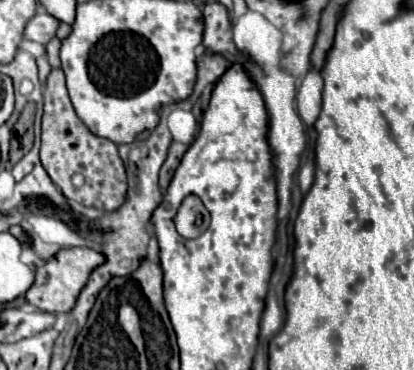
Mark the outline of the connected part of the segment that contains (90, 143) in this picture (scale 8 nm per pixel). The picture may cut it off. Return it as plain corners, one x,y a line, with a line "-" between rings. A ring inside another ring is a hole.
52,69
46,87
44,87
44,115
42,115
42,145
40,145
40,161
50,175
52,183
60,187
62,195
74,203
84,207
94,207
100,211
114,211
124,203
126,193
126,171
124,163
118,155
118,149
112,141
94,135
76,115
62,69
-
80,173
84,177
84,185
76,187
72,177

